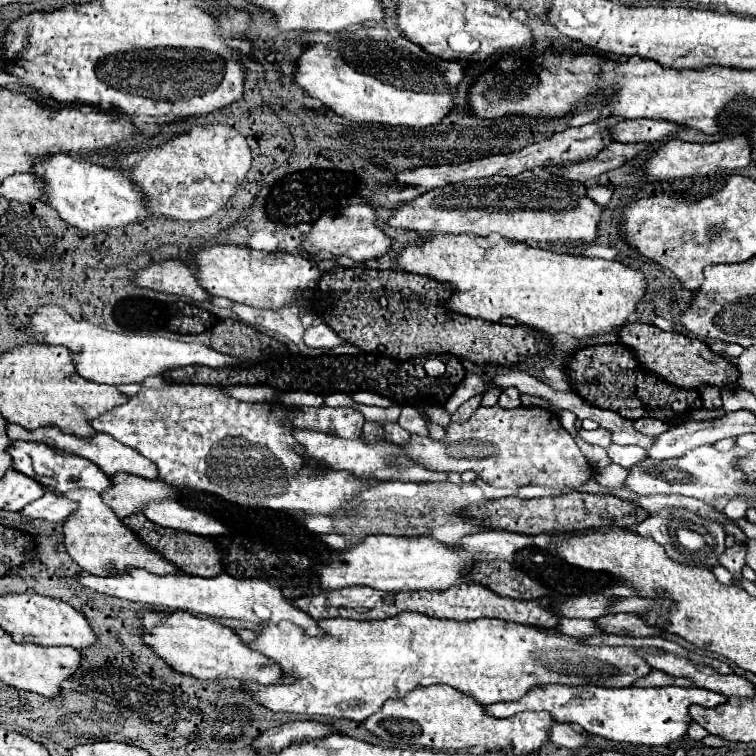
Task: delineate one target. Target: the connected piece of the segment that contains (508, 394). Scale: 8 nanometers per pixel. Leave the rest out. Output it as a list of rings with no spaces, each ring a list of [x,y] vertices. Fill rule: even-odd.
[[[510,387],[510,389],[504,389],[502,395],[500,395],[500,401],[498,401],[500,407],[506,407],[506,409],[514,409],[520,403],[520,391],[516,387]]]

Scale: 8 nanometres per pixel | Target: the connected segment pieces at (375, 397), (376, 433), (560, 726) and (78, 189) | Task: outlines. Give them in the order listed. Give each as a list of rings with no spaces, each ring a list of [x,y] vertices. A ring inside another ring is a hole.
[[[357,391],[351,396],[356,403],[368,406],[387,408],[395,404],[391,399],[370,391]]]
[[[366,421],[362,429],[362,438],[368,442],[376,442],[379,440],[380,435],[383,433],[381,425]]]
[[[554,723],[550,727],[550,743],[566,747],[566,749],[580,749],[588,741],[588,733],[576,733],[570,725],[564,723]]]
[[[66,153],[34,161],[34,177],[44,183],[44,197],[58,215],[72,227],[96,233],[112,227],[124,227],[134,221],[144,221],[150,211],[144,207],[140,189],[118,169],[108,169],[84,159],[74,159]]]

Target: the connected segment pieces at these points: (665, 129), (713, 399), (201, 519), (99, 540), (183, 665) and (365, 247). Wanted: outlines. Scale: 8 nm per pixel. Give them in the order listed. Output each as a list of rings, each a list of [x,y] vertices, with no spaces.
[[[632,119],[632,121],[618,121],[608,131],[610,131],[610,139],[618,143],[654,143],[672,135],[678,129],[680,125],[670,121]]]
[[[698,387],[698,393],[700,393],[702,403],[704,403],[706,409],[722,407],[722,399],[720,399],[720,389],[718,387]]]
[[[154,501],[142,507],[142,511],[152,523],[160,527],[170,527],[176,531],[188,531],[194,535],[224,535],[228,529],[214,519],[196,509],[188,509],[176,501]]]
[[[76,489],[76,491],[68,491],[64,497],[78,503],[78,509],[72,515],[68,515],[68,519],[64,521],[64,527],[62,527],[64,547],[66,547],[68,555],[84,571],[88,571],[92,575],[108,575],[110,569],[126,571],[128,567],[140,567],[140,569],[146,569],[146,571],[152,571],[158,575],[178,571],[172,563],[164,561],[160,555],[156,555],[152,549],[148,549],[136,535],[132,535],[132,531],[112,513],[112,509],[108,509],[104,505],[104,501],[100,499],[100,495],[96,491]]]
[[[140,611],[138,619],[144,627],[142,643],[148,645],[168,667],[178,673],[192,675],[196,679],[212,679],[212,681],[256,681],[262,685],[272,683],[292,683],[292,677],[286,677],[280,667],[268,661],[258,651],[250,649],[232,629],[222,627],[212,619],[202,619],[190,615],[186,611],[158,613],[158,611]]]
[[[350,205],[342,211],[322,215],[310,229],[310,233],[302,235],[300,241],[300,253],[306,255],[306,259],[338,259],[338,257],[348,257],[356,263],[362,263],[366,259],[376,259],[386,253],[386,249],[392,249],[390,237],[386,237],[380,227],[376,225],[376,209],[370,205]]]

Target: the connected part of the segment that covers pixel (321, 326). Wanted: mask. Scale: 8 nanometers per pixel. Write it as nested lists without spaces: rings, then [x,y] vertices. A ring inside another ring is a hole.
[[[322,321],[310,325],[306,331],[304,331],[304,345],[306,347],[324,347],[324,349],[332,349],[332,347],[338,347],[342,343],[342,339]]]

